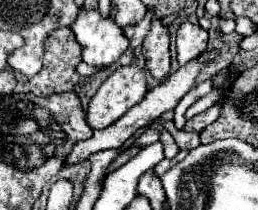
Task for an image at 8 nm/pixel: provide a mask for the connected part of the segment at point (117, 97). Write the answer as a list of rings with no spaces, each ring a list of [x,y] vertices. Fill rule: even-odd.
[[[137,65],[117,67],[89,103],[87,123],[93,129],[105,129],[123,117],[133,105],[143,101],[147,93],[145,69]]]

